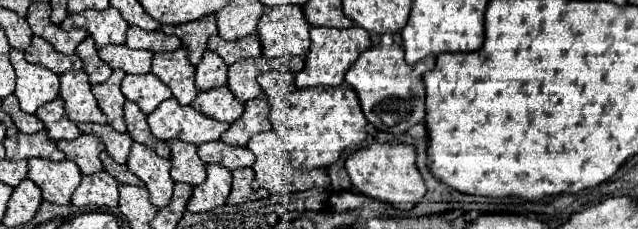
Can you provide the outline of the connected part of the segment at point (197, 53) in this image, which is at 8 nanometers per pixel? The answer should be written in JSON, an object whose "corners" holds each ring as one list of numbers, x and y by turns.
{"corners":[[202,17,198,21,182,23,182,25,172,25,160,27,166,35,176,35,182,41,182,47,188,51,188,59,192,65,198,65,204,51,206,51,206,41,210,35,216,35,216,17]]}

